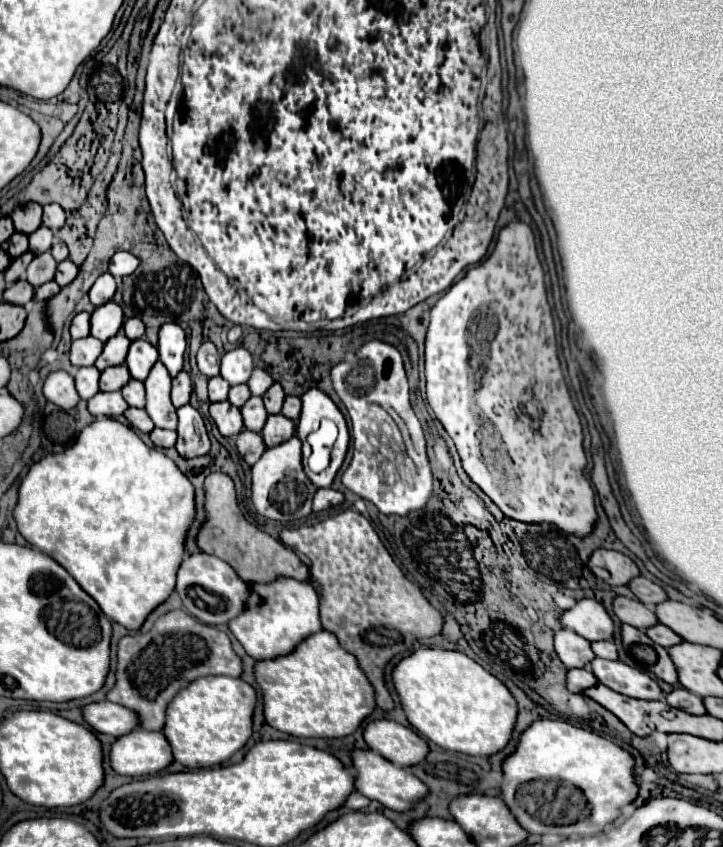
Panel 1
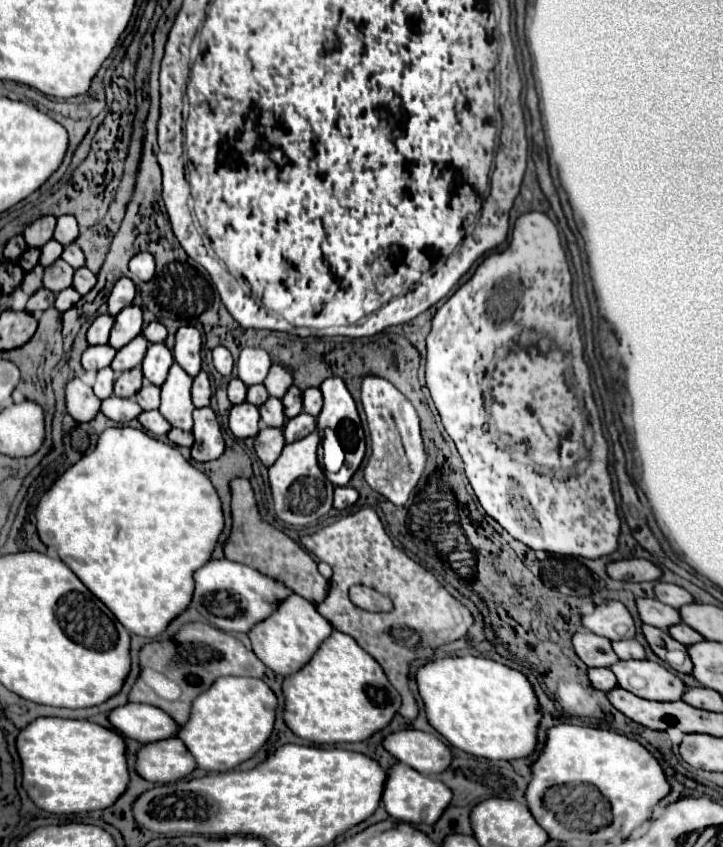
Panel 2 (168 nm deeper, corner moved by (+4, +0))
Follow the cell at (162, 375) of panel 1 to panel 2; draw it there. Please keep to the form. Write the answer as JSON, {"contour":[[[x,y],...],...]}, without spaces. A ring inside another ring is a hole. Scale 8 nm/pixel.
{"contour":[[[173,364],[167,382],[161,386],[159,412],[171,422],[173,428],[191,430],[193,426],[191,414],[195,410],[195,404],[191,402],[191,382],[193,378],[179,364]]]}

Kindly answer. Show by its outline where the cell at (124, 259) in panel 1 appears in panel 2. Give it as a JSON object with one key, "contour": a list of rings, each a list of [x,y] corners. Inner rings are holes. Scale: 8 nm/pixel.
{"contour":[[[139,252],[137,256],[131,258],[129,270],[131,270],[131,274],[135,274],[137,278],[147,282],[147,280],[155,278],[155,258],[149,252]]]}

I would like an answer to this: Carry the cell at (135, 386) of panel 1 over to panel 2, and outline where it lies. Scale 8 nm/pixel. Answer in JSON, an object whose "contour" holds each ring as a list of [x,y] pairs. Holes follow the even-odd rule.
{"contour":[[[145,382],[139,396],[135,396],[135,400],[139,402],[139,406],[143,410],[155,410],[155,408],[161,406],[161,388],[157,388],[151,382]]]}

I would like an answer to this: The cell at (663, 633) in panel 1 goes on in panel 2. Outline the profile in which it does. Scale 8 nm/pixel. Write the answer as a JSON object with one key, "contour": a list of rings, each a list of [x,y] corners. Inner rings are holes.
{"contour":[[[675,624],[675,626],[671,626],[669,634],[675,640],[679,640],[681,644],[685,644],[685,646],[691,646],[691,644],[697,644],[697,642],[703,640],[703,636],[699,636],[699,632],[691,630],[687,624]]]}

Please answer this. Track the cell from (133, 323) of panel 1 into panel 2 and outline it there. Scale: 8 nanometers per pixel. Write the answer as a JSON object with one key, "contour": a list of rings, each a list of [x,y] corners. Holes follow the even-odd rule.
{"contour":[[[151,322],[143,328],[143,336],[155,344],[155,342],[165,342],[167,340],[167,328],[161,322]]]}

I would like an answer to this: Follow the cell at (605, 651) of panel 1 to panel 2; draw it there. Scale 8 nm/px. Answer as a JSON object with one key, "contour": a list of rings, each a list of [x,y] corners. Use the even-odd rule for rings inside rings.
{"contour":[[[619,640],[619,642],[613,642],[613,650],[619,654],[621,660],[645,658],[645,648],[637,640]]]}

